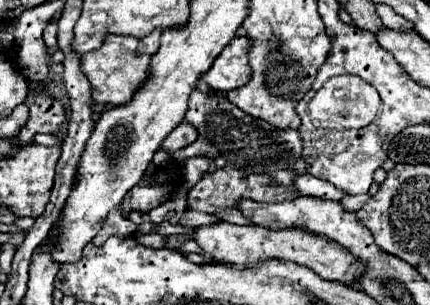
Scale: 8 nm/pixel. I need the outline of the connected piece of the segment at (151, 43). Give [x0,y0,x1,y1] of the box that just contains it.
[139,28,161,54]

